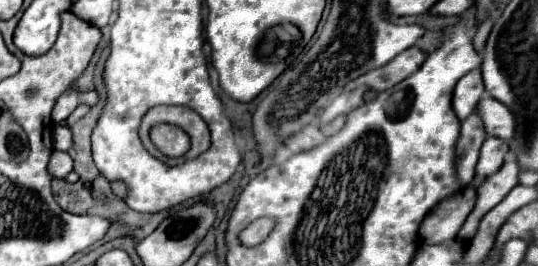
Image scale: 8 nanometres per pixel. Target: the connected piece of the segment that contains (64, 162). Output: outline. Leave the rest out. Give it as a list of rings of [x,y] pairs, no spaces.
[[[54,151],[48,163],[48,173],[52,177],[66,177],[72,171],[72,157],[64,151]]]

